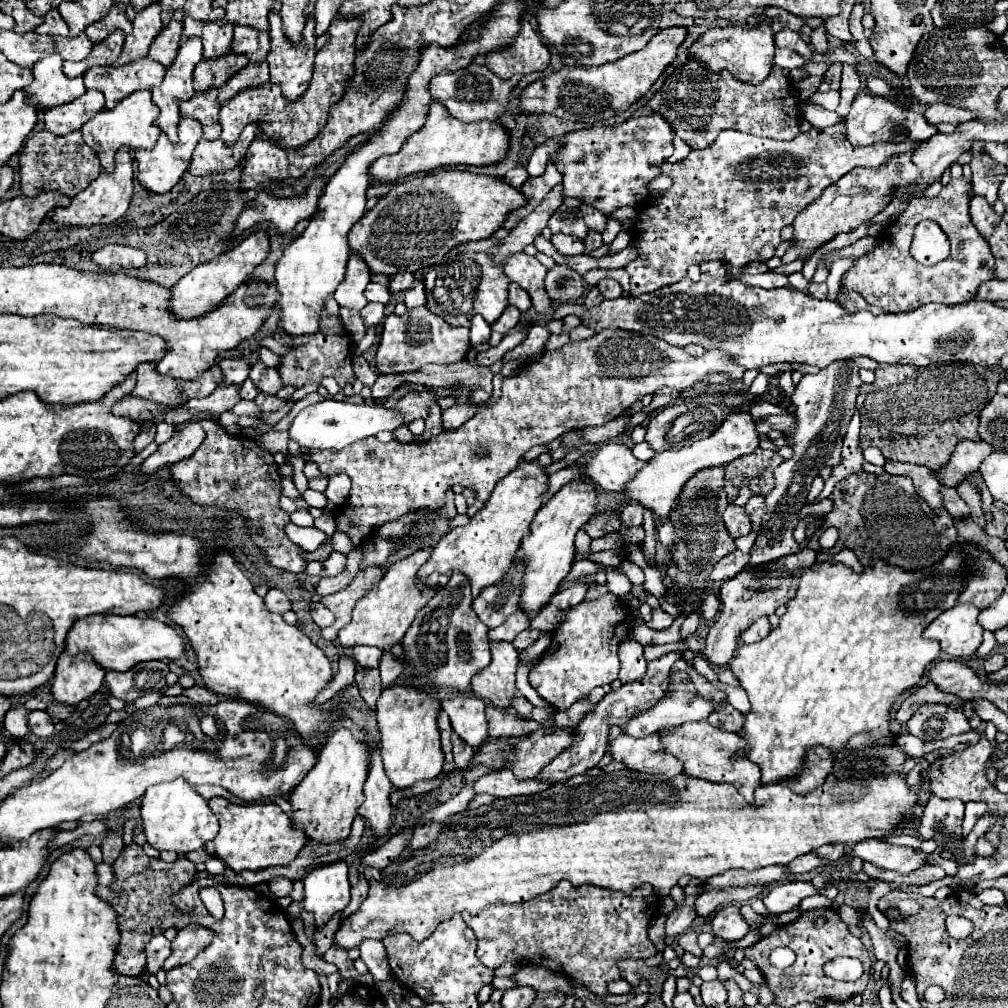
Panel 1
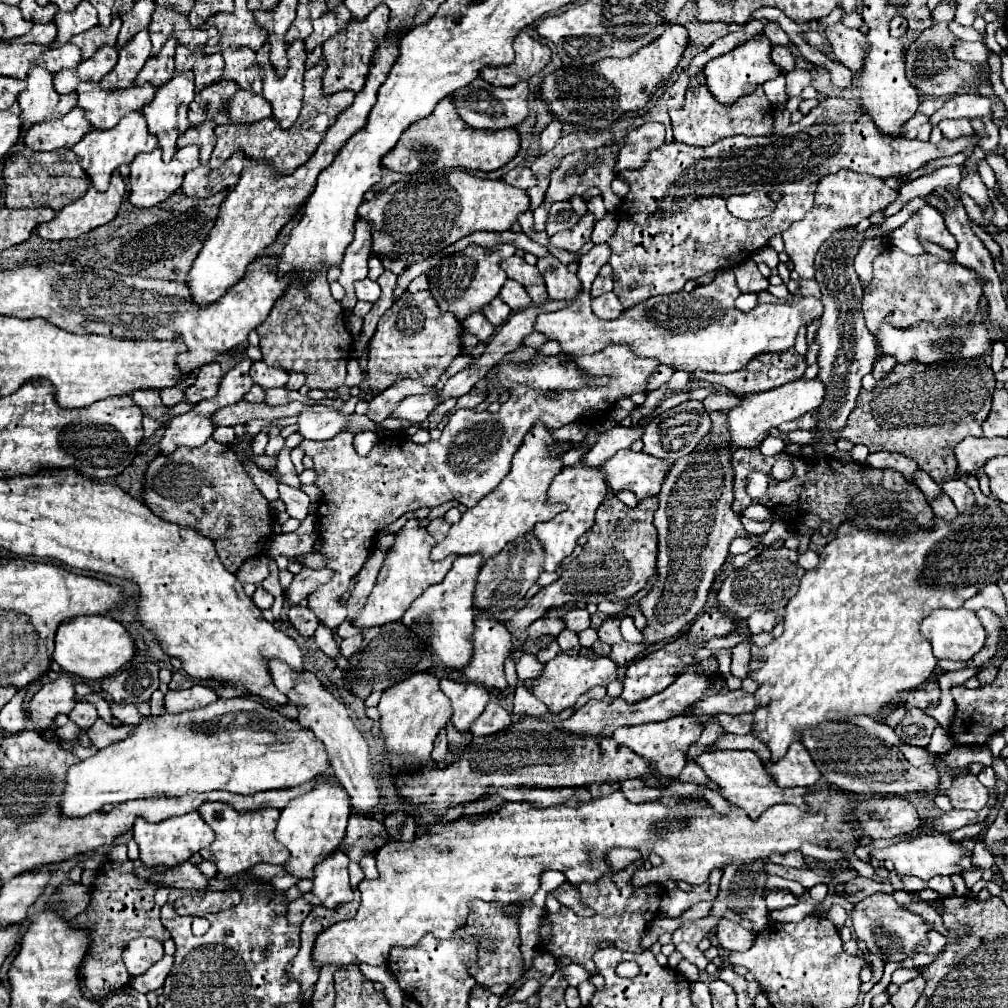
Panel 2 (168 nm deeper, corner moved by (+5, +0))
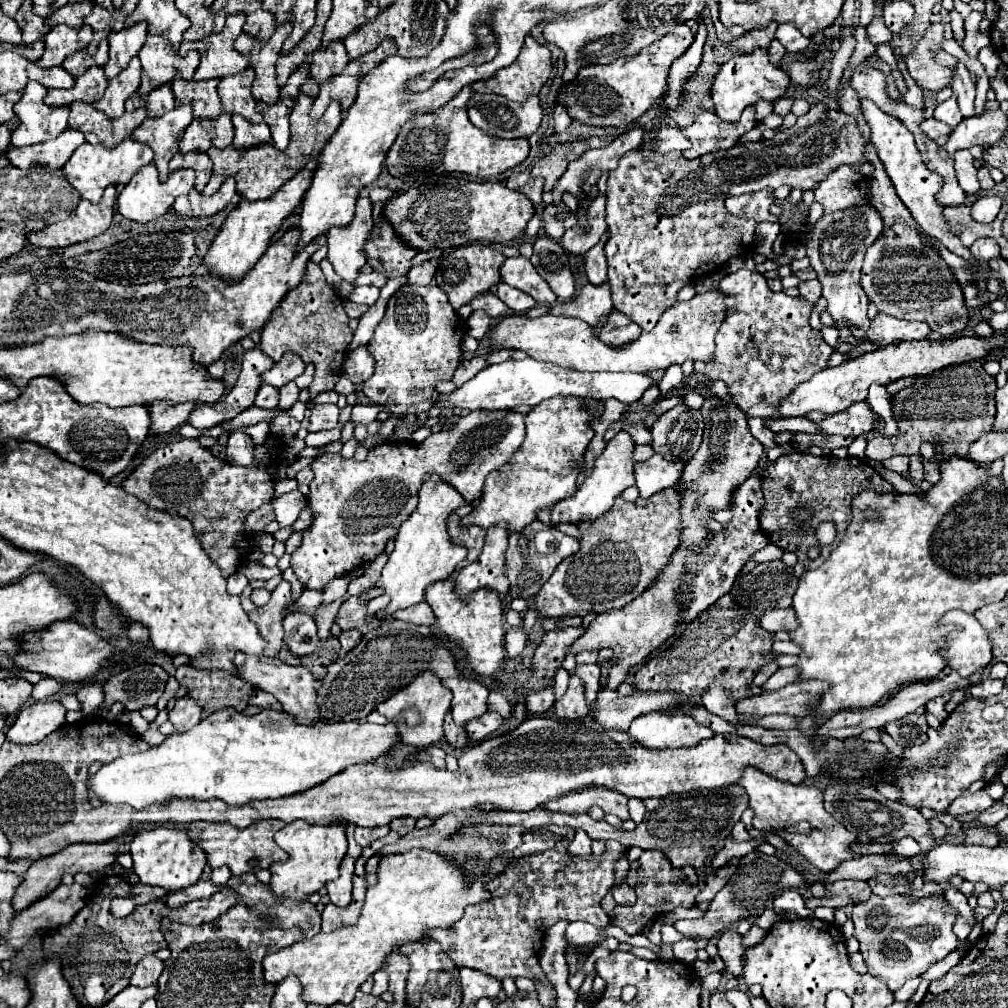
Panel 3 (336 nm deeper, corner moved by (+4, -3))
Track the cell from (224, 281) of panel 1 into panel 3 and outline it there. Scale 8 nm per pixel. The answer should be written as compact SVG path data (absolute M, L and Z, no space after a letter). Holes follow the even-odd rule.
M302 169L268 199L262 201L240 199L238 207L226 217L220 233L212 241L210 253L204 257L204 263L208 265L210 273L224 275L228 279L240 279L244 273L248 273L248 269L256 265L258 257L262 257L262 253L268 249L270 237L280 229L282 221L294 211L296 205L300 205L304 193L310 187L310 181L312 181L312 171Z

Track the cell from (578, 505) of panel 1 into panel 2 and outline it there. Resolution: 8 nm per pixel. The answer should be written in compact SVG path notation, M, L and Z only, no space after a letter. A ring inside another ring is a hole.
M581 464L563 468L551 482L547 492L547 502L561 502L565 504L565 510L559 512L555 518L541 522L533 528L533 536L541 542L545 558L543 558L543 570L555 572L559 564L573 552L577 538L585 534L585 530L595 520L595 510L601 506L603 498L607 494L607 486L603 486L603 474L599 474L599 468L587 468Z

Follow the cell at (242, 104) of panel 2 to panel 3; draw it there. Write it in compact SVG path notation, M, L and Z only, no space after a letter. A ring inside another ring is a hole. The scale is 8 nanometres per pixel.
M232 117L234 123L234 149L252 149L270 141L270 129L266 123L252 125L244 117Z

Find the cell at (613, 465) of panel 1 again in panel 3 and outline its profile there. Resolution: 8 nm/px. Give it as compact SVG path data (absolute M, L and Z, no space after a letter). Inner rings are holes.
M652 455L646 463L634 465L636 485L640 489L640 497L648 499L650 495L676 487L680 483L680 475L684 471L686 461L666 461L662 455Z

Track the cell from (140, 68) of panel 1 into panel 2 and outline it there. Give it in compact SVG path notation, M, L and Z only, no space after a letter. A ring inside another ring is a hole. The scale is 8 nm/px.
M79 82L77 86L79 94L79 108L87 110L87 120L93 128L111 128L123 118L123 114L131 110L143 108L151 98L155 96L155 88L151 82L145 82L143 86L127 86L127 88L115 88L107 90L99 82Z

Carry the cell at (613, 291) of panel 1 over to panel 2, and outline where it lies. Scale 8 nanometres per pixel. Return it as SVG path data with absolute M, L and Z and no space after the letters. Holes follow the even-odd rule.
M613 290L601 294L599 298L595 298L591 306L593 306L595 314L597 314L599 318L603 318L603 320L617 318L617 316L623 312L623 306L621 306L621 302L619 302L619 298L615 296Z

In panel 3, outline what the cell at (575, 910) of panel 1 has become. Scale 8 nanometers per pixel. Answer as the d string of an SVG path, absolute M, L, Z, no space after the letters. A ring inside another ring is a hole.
M644 851L640 857L640 875L638 875L638 887L636 887L638 901L632 907L616 905L614 925L622 927L628 935L636 935L641 933L650 921L674 911L676 907L694 907L696 905L694 897L699 892L699 888L692 886L680 869L674 869L670 865L668 857L662 851Z

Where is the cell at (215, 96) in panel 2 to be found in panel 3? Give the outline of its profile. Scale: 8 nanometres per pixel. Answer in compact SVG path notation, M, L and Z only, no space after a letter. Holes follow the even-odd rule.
M220 117L216 121L192 121L178 145L178 153L190 153L200 151L206 153L210 147L224 149L232 145L234 139L234 127L232 117Z

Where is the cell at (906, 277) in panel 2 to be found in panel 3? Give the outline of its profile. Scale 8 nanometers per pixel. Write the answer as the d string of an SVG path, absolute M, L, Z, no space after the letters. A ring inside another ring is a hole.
M876 315L876 319L868 327L868 339L878 345L898 345L900 341L926 339L930 327L926 323L900 321L890 315Z

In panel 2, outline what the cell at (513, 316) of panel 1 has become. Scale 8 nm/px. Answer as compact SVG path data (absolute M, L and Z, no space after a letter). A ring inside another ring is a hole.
M495 298L495 302L491 302L491 306L487 306L487 310L483 310L483 314L495 328L499 328L509 318L511 308L507 304L503 304L499 298Z

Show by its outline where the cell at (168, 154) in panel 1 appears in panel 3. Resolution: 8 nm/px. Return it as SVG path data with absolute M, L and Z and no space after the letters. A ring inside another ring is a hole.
M150 163L150 165L146 165L144 171L136 173L136 177L132 177L132 181L120 191L120 195L116 199L116 209L118 209L120 215L124 215L130 221L148 223L148 221L154 221L160 215L168 213L170 207L172 207L172 203L174 203L174 199L178 195L190 193L192 187L194 187L194 173L190 169L180 169L176 173L170 173L168 181L166 183L160 183L158 181L158 173L156 173L156 167Z

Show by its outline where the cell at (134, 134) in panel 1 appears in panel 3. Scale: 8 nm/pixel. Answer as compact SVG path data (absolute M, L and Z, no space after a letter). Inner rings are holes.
M130 137L124 139L120 145L116 145L114 149L104 149L104 145L88 145L82 143L72 157L68 159L68 163L62 167L66 181L80 193L82 199L86 201L100 201L104 189L108 185L128 185L130 179L148 163L152 163L152 149L148 149L148 145L140 145L138 141L132 141Z

